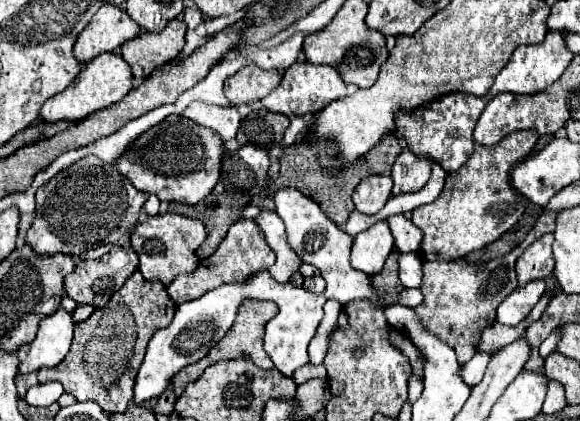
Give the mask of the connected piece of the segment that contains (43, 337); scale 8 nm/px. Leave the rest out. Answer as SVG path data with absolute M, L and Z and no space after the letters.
M65 309L43 317L35 341L29 345L25 361L19 365L23 375L39 371L41 367L53 367L67 355L73 339L73 319Z

